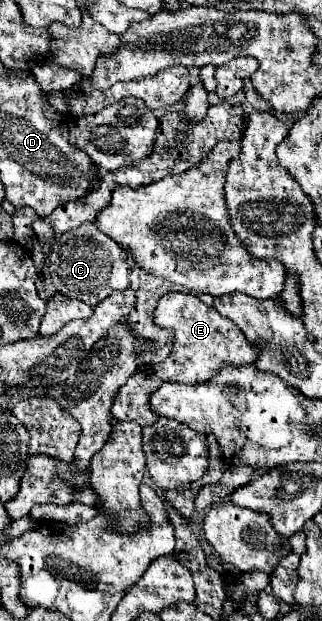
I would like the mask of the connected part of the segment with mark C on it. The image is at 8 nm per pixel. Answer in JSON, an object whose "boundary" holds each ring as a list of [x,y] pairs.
{"boundary":[[[93,223],[57,235],[49,253],[49,273],[59,293],[79,299],[87,305],[97,305],[115,289],[123,291],[129,287],[127,253],[117,241],[111,241],[111,237],[101,233]]]}

